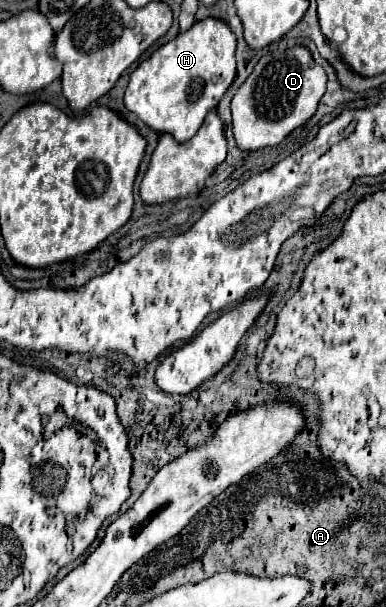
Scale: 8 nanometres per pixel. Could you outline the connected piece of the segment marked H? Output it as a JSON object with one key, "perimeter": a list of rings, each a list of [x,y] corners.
{"perimeter":[[[207,18],[195,22],[187,32],[177,34],[171,42],[157,48],[151,58],[143,60],[129,76],[129,84],[125,88],[125,106],[129,112],[137,114],[151,130],[159,134],[171,134],[177,142],[185,142],[201,128],[205,114],[213,110],[231,82],[235,80],[235,34],[231,28],[219,18]]]}

